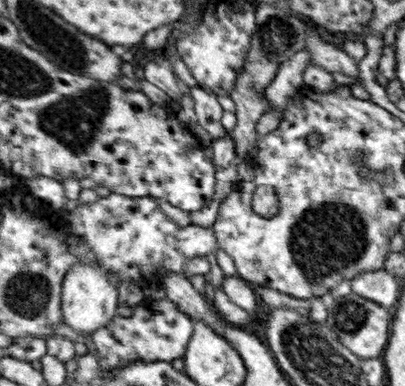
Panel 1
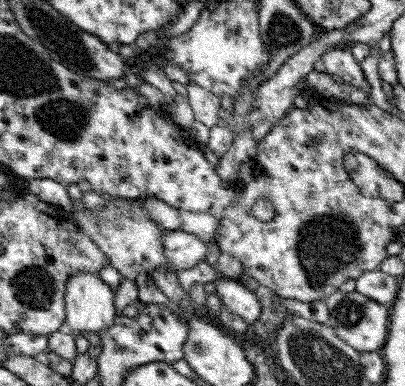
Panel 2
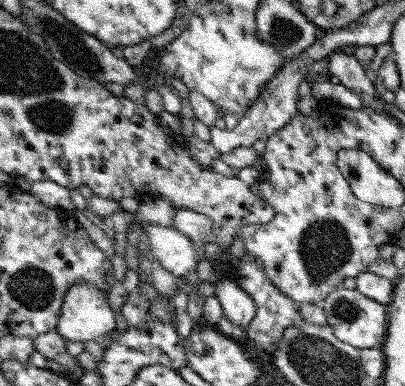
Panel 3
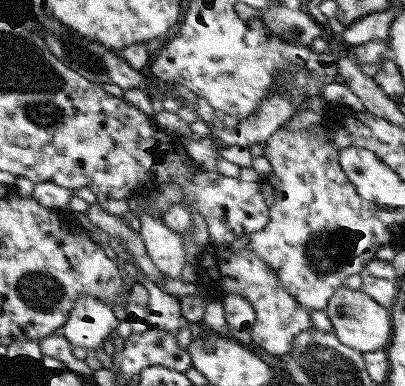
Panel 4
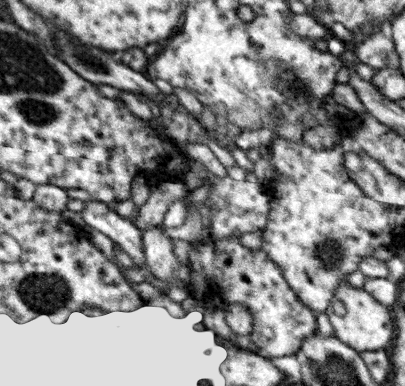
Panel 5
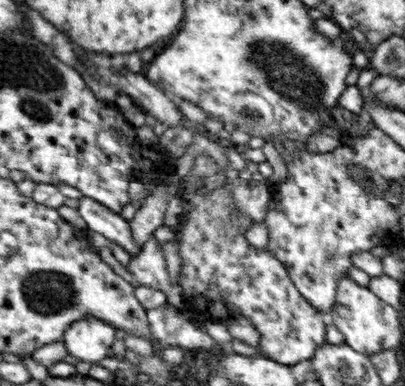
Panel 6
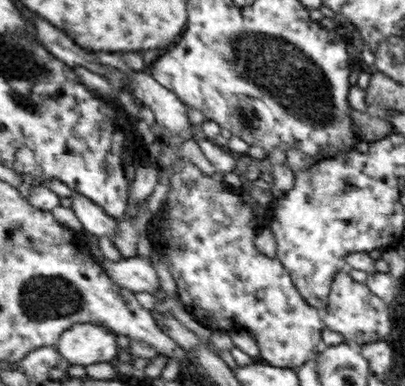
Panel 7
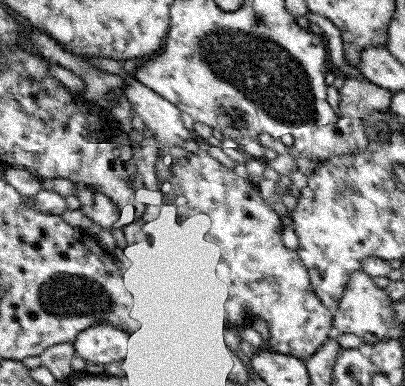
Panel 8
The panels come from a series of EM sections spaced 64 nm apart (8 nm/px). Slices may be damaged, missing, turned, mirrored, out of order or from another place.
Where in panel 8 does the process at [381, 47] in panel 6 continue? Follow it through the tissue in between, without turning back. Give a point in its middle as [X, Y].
[377, 66]

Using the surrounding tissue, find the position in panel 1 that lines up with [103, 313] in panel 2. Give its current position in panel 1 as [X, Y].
[104, 317]

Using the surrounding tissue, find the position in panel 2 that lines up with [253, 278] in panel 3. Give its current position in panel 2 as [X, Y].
[252, 281]

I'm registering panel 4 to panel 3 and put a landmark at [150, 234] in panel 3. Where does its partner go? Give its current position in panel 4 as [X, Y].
[150, 232]

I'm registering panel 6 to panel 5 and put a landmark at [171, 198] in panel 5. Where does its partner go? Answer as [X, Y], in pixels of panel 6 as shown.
[169, 202]

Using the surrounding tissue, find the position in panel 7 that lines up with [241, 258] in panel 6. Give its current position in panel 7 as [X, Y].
[242, 265]

